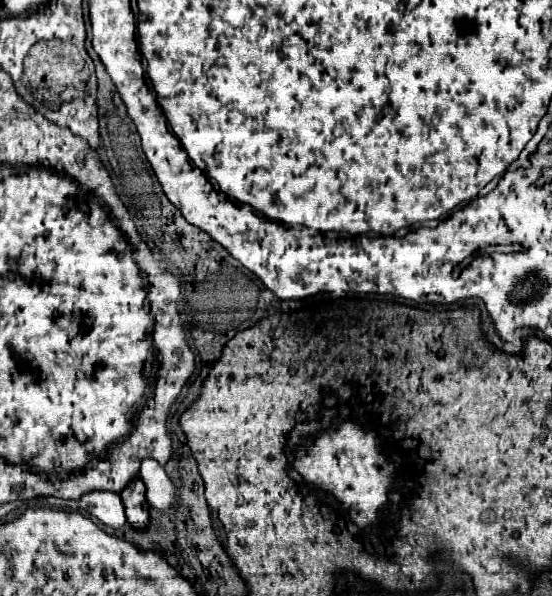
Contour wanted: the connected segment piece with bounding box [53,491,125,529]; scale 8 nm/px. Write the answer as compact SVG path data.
M93 491L81 497L81 501L53 501L53 507L69 507L69 509L77 509L77 511L85 511L93 517L97 517L101 523L119 529L125 525L125 509L121 503L121 497L117 493L109 493L109 491Z

